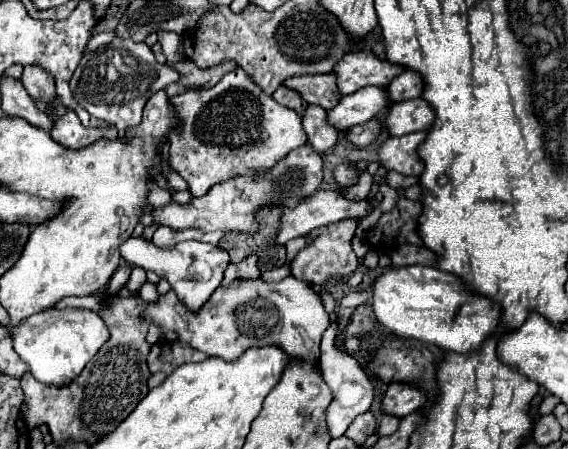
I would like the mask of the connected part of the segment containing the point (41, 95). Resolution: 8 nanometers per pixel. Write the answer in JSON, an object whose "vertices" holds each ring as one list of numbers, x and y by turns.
{"vertices":[[36,64,24,66,22,84,24,84,24,88,28,90,28,94,34,100,50,102,56,96,56,92,54,92,54,78,42,66,36,66]]}

